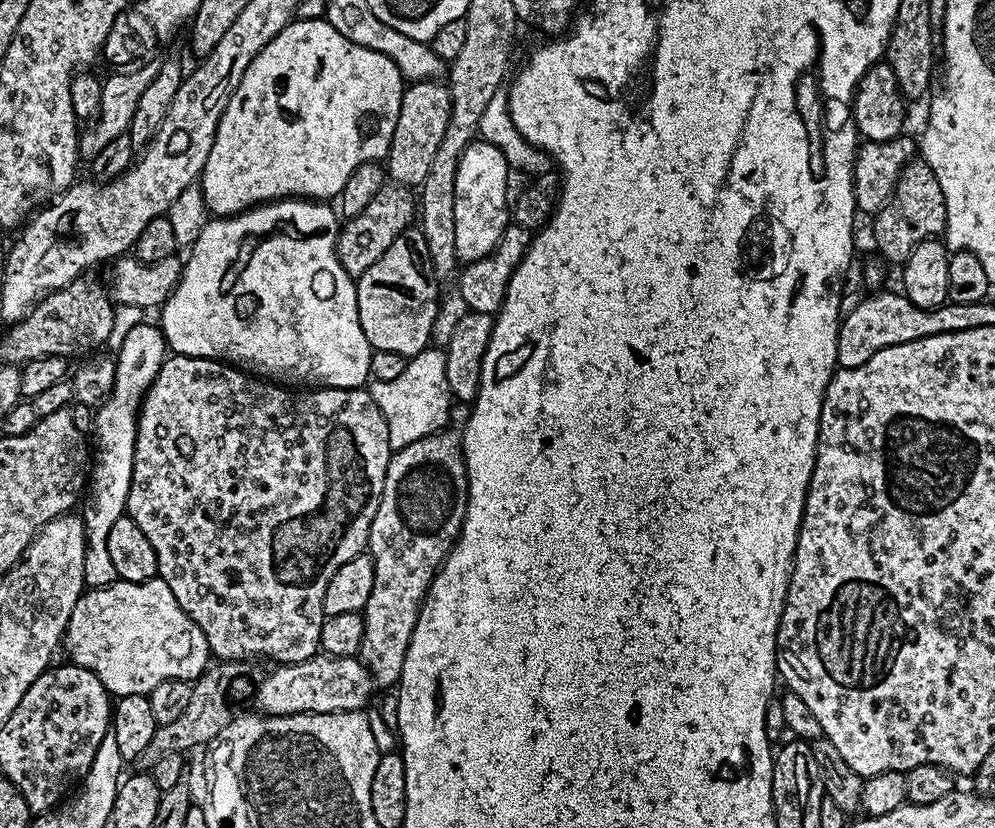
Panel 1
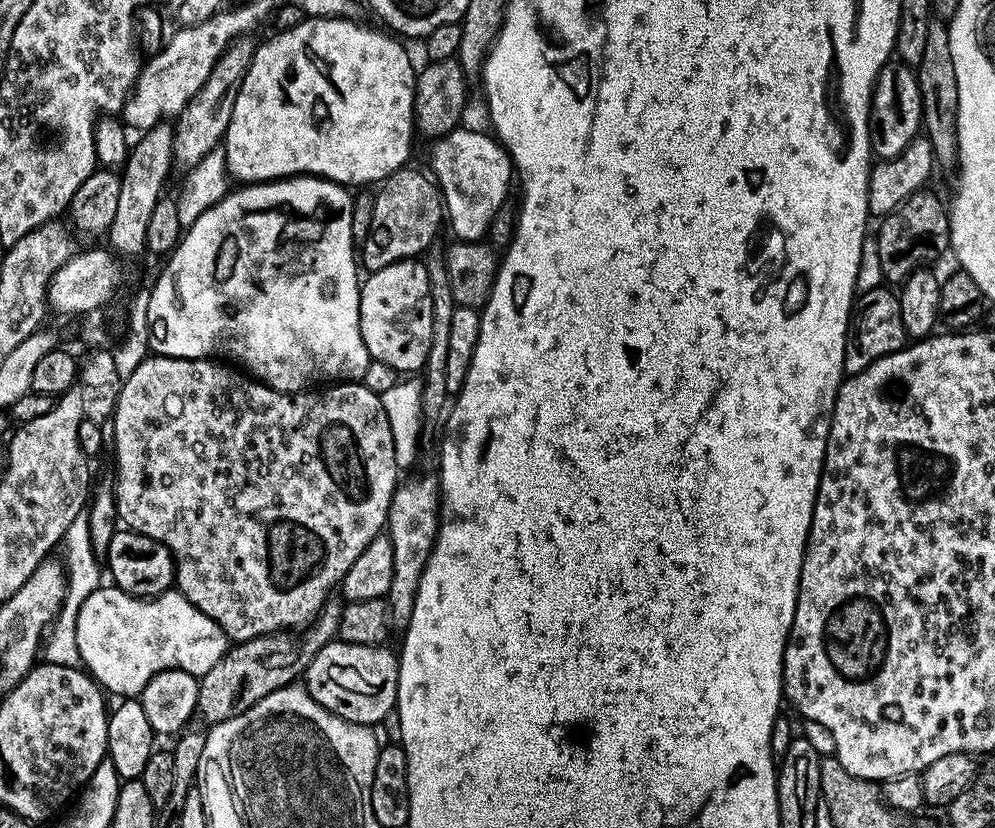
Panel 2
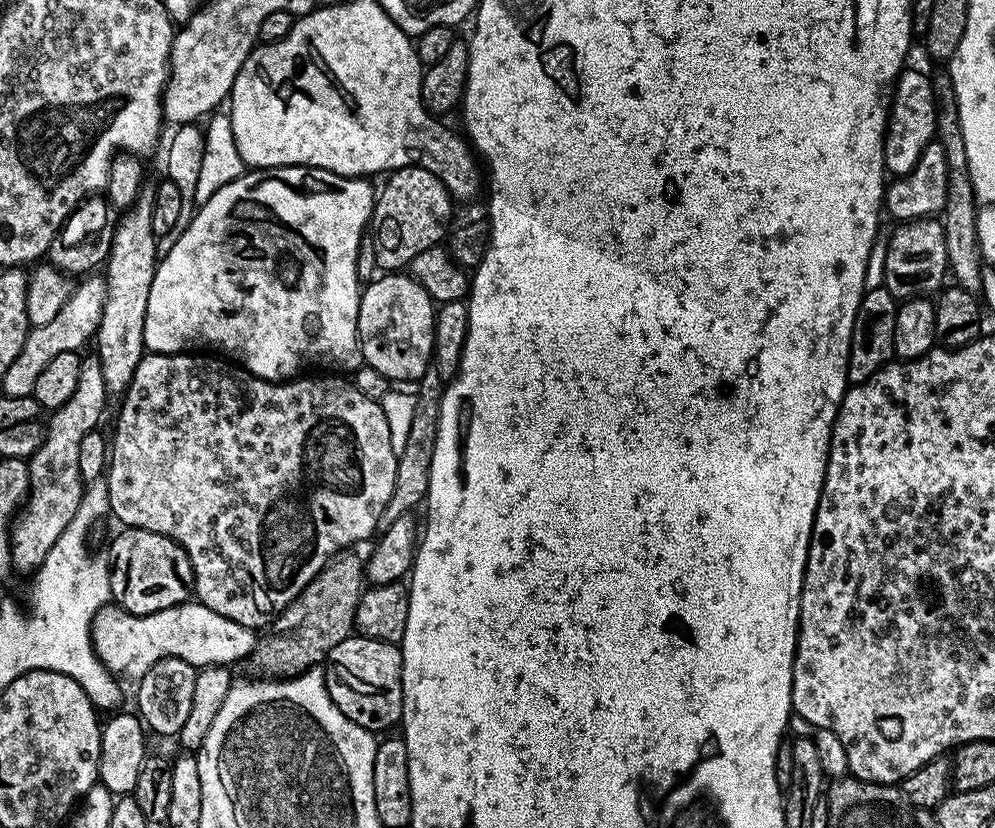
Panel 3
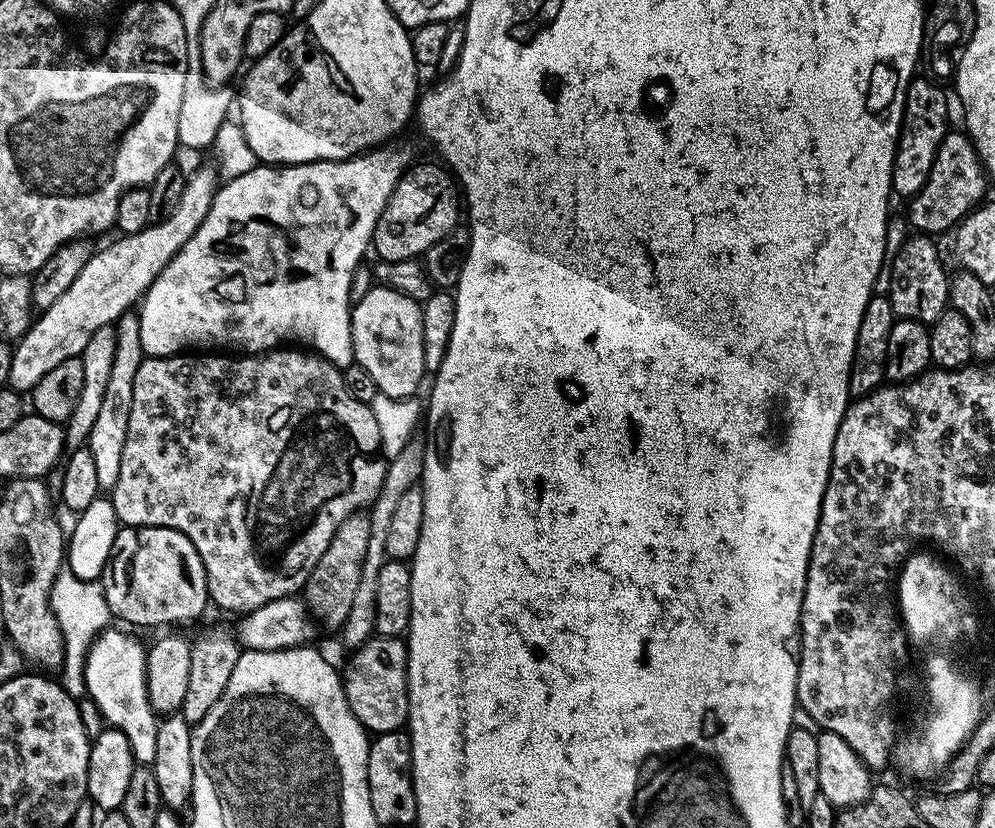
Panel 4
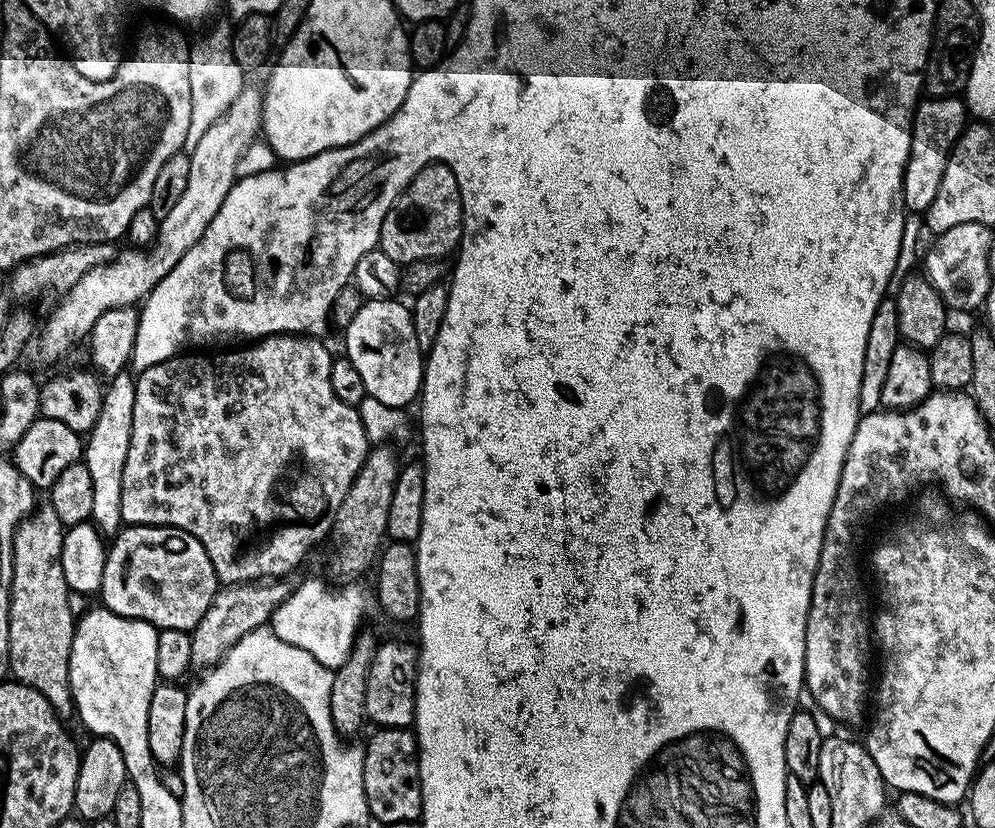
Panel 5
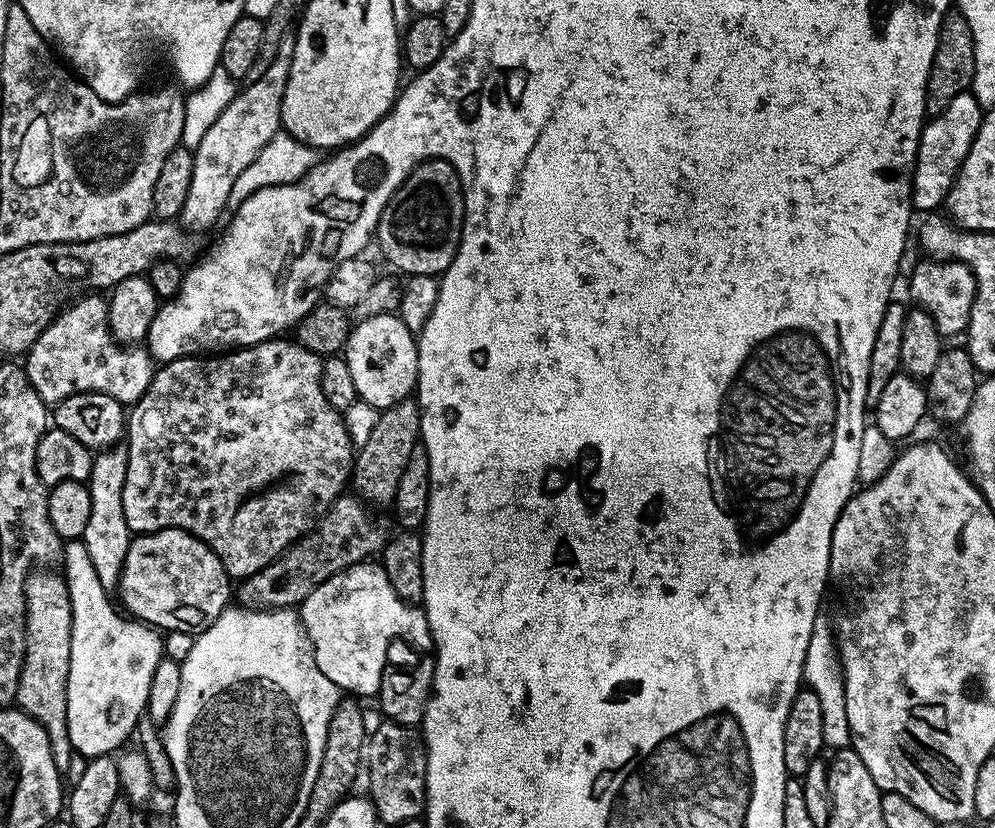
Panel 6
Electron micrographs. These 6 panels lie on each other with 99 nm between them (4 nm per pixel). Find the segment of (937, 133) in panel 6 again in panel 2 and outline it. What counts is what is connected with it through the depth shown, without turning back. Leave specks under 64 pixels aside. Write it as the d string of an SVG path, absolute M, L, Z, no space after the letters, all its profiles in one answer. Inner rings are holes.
M903 62L885 64L876 79L876 89L872 91L872 109L868 119L873 157L889 160L901 156L915 136L921 135L922 118L922 95L913 65Z

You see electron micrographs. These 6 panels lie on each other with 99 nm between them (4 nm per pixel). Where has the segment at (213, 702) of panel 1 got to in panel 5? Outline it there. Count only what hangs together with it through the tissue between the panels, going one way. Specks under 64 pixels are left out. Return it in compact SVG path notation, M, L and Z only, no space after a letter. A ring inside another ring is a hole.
M376 446L369 451L350 490L346 490L346 498L342 498L342 506L338 506L334 517L336 553L328 560L329 574L327 573L333 581L355 581L360 578L356 576L362 575L368 567L369 571L377 563L388 535L386 514L390 514L390 498L394 498L394 482L402 467L401 461L396 461L396 456L390 449L388 446Z

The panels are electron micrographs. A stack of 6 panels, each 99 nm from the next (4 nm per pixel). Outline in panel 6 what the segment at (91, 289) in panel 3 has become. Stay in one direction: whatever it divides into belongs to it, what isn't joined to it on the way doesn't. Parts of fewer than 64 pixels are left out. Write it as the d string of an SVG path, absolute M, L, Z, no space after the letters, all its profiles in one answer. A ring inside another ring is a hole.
M295 35L282 38L278 46L278 54L274 54L274 62L266 66L262 78L248 80L237 91L236 97L222 110L218 122L206 130L206 138L194 149L194 178L190 178L190 194L186 194L186 206L178 217L185 229L200 234L220 216L223 208L229 207L230 190L234 190L234 182L238 182L238 174L258 158L262 146L270 142L276 133L281 131L280 103L286 94L286 82L290 78L292 55L296 45Z

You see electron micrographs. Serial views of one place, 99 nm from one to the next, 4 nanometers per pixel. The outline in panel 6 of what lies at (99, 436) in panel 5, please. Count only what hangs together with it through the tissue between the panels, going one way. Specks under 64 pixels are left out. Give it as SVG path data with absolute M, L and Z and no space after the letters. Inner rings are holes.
M113 446L97 451L86 481L90 490L90 522L86 522L82 541L94 562L95 573L101 578L102 586L109 590L115 589L120 583L120 571L133 537L126 526L126 514L122 510L122 490L126 486L127 465L127 447Z

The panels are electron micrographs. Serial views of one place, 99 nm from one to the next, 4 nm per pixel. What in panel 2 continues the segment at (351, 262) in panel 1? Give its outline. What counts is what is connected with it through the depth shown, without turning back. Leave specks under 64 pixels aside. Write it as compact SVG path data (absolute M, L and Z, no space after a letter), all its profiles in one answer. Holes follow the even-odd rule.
M412 167L400 168L375 189L369 234L358 248L359 263L363 267L365 264L368 272L377 272L382 270L382 266L390 266L399 260L411 260L427 253L437 241L435 238L440 224L442 228L445 223L444 198L440 195L435 179L427 171L419 172Z

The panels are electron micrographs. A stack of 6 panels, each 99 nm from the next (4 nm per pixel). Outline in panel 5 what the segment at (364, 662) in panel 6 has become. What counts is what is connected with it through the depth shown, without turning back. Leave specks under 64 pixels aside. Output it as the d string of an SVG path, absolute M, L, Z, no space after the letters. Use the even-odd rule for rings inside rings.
M327 579L324 580L297 583L286 602L274 610L270 627L274 635L282 638L282 642L290 642L290 646L306 650L306 654L313 656L322 666L335 670L346 662L356 637L361 635L360 623L368 612L370 596L359 588L359 583L348 582L332 589L333 585Z

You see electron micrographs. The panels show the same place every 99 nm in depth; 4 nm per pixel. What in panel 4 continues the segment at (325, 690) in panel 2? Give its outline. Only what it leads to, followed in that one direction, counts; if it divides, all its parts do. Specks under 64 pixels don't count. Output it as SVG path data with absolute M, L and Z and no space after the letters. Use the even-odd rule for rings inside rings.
M382 636L367 640L342 668L344 696L358 722L372 734L399 732L408 718L408 646L403 639Z

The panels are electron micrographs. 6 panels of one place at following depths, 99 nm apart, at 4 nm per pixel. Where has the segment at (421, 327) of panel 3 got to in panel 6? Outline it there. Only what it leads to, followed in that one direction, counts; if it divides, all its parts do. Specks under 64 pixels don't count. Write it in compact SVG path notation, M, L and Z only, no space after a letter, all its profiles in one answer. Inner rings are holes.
M387 312L359 321L349 331L348 343L342 355L348 361L350 374L354 377L357 397L377 410L394 406L399 400L413 395L418 374L416 336L406 330L406 322L402 322L399 315Z

